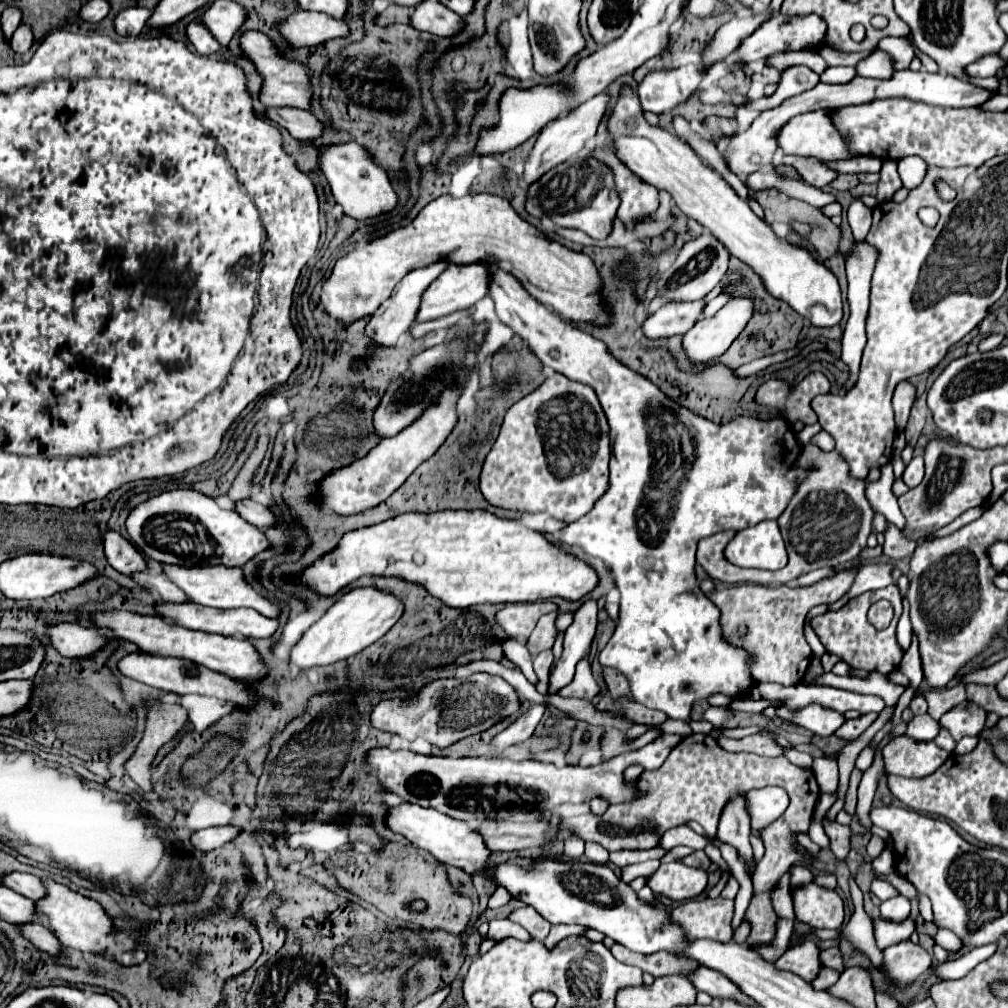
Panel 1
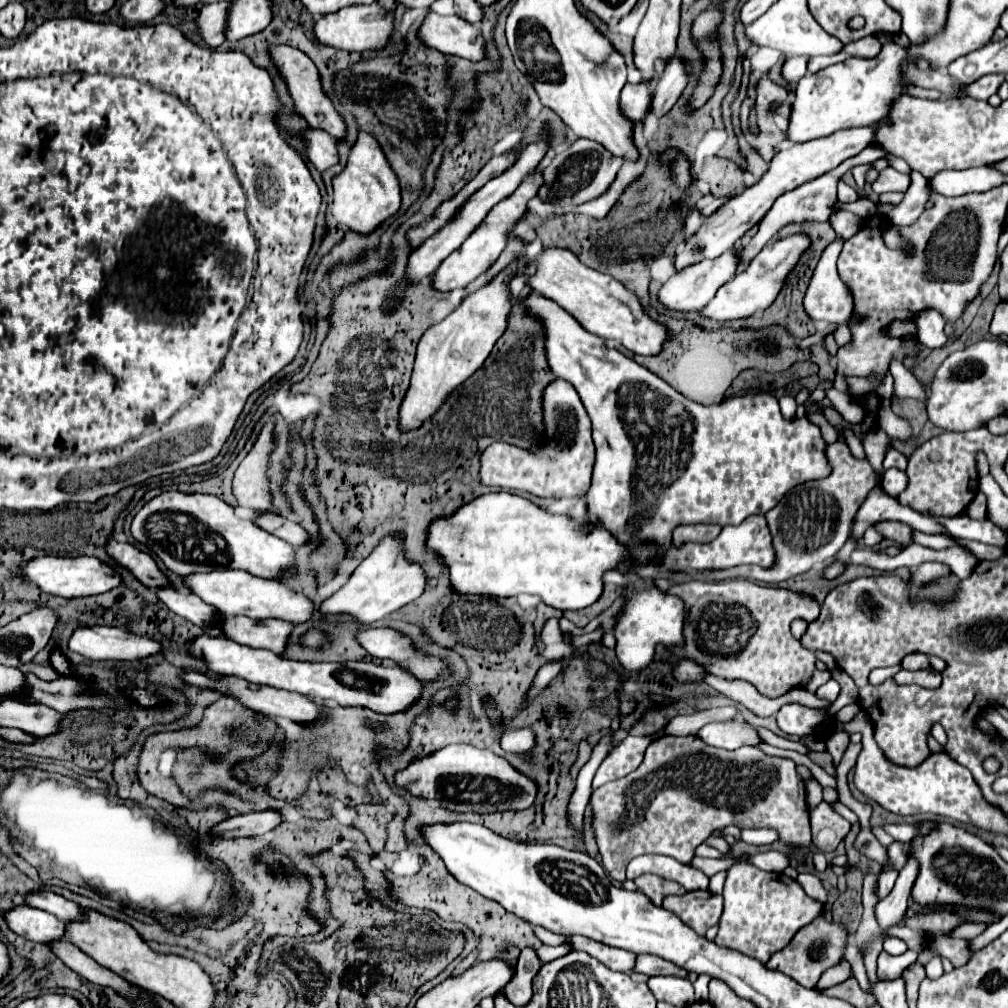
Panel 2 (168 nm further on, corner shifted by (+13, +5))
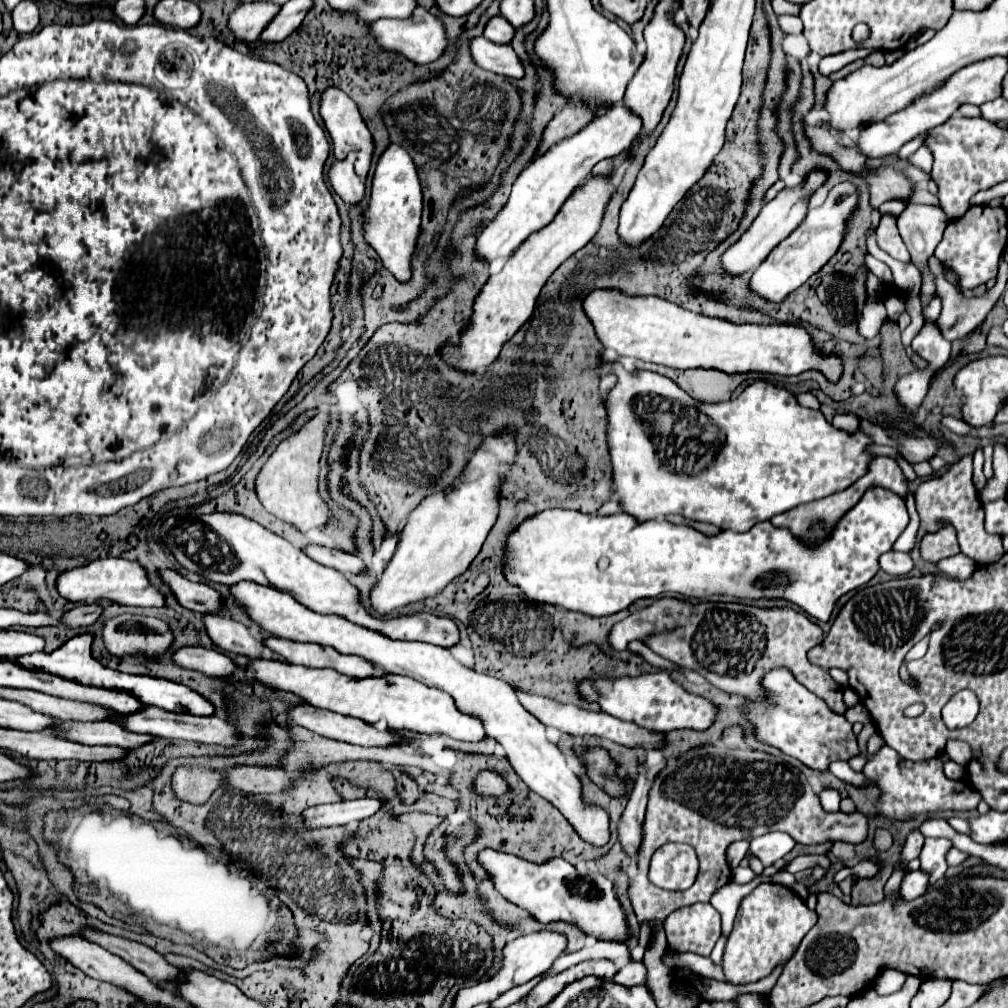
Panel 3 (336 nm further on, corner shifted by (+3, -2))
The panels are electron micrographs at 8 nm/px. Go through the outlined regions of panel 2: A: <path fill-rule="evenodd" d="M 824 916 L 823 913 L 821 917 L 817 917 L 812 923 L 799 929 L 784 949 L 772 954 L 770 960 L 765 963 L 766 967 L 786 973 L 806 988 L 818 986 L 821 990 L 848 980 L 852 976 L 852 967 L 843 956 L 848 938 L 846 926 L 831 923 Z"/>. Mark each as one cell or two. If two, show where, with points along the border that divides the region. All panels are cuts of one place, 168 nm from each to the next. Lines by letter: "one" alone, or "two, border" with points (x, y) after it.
A: two, border (843, 957), (832, 966), (829, 966), (819, 976), (817, 985)

